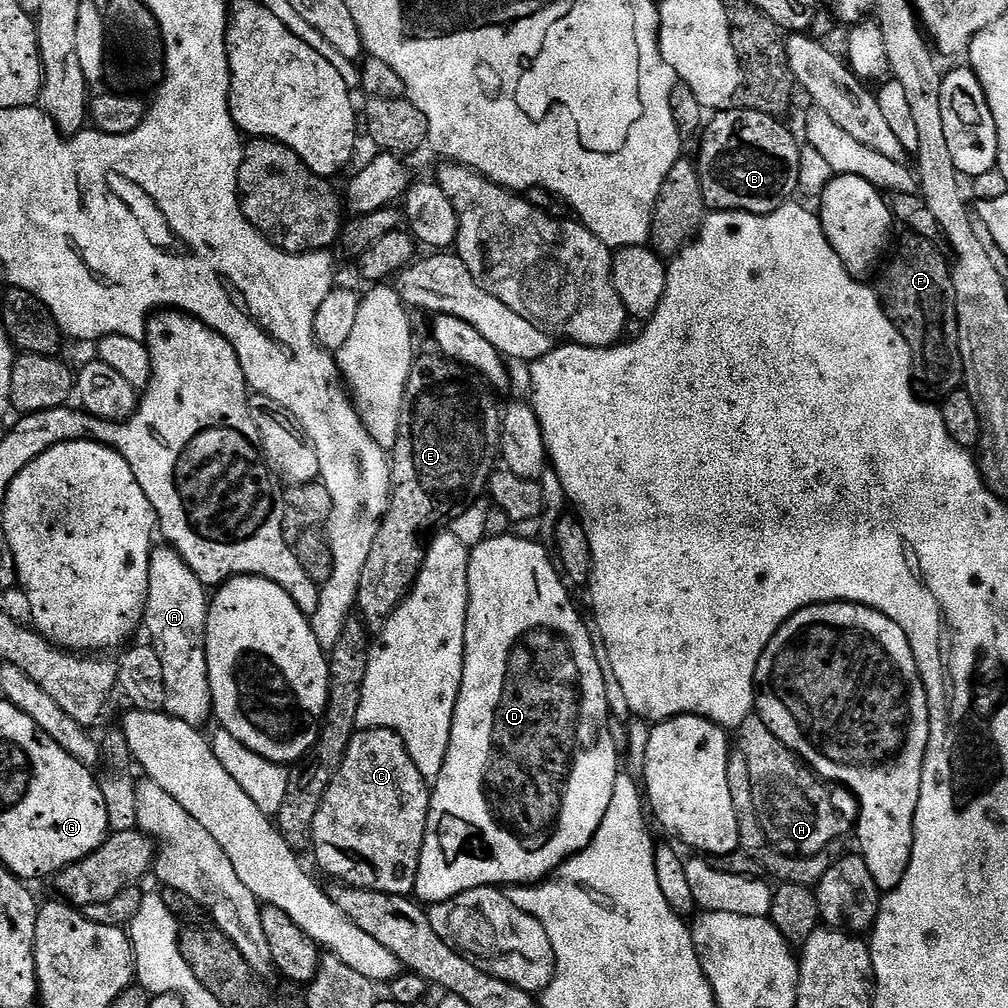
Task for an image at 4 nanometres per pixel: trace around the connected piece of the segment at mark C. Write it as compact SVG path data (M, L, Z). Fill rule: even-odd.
M361 728L350 738L350 746L346 750L346 758L342 758L342 766L336 771L336 776L328 783L326 794L318 806L318 814L314 814L310 849L316 855L316 864L328 876L333 876L336 882L350 888L365 888L371 892L385 892L395 896L411 897L416 890L420 851L424 845L424 835L428 825L428 801L430 799L430 784L414 766L410 754L406 750L404 740L393 728Z

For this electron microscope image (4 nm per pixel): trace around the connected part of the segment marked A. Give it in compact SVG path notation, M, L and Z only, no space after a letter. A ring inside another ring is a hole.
M161 547L152 549L148 567L148 598L144 601L142 624L160 643L158 659L162 661L165 685L170 689L166 696L168 715L200 728L214 712L212 691L208 685L208 655L204 653L210 592L173 547Z

